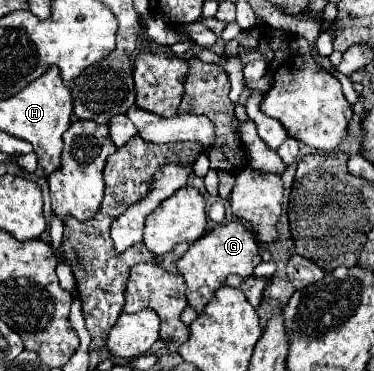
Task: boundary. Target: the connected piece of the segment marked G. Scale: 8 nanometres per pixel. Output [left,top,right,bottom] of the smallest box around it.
[176,220,262,312]

